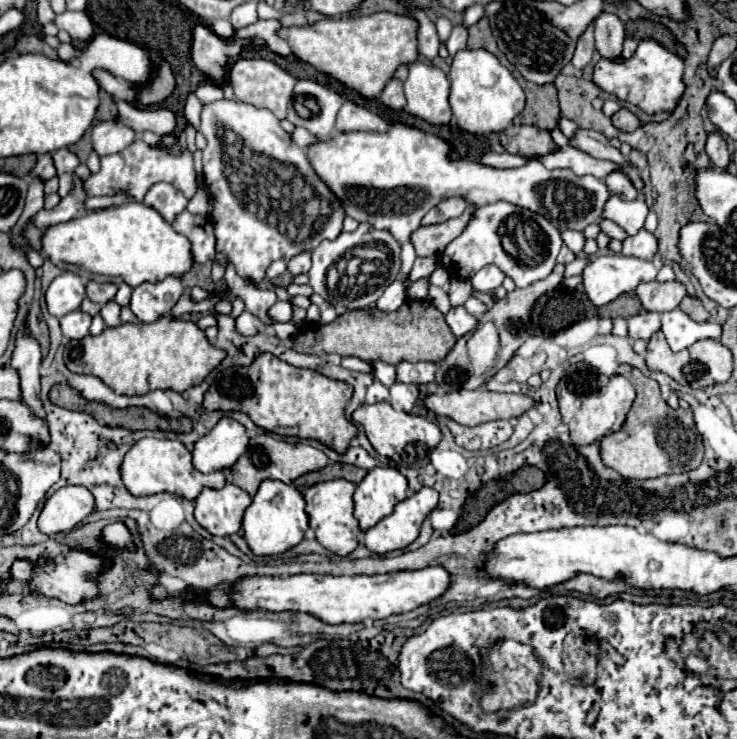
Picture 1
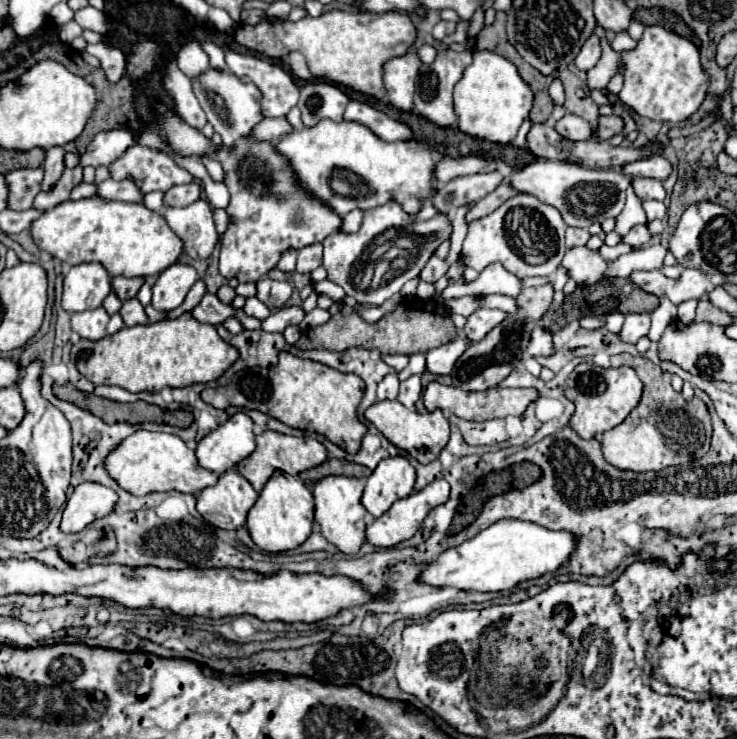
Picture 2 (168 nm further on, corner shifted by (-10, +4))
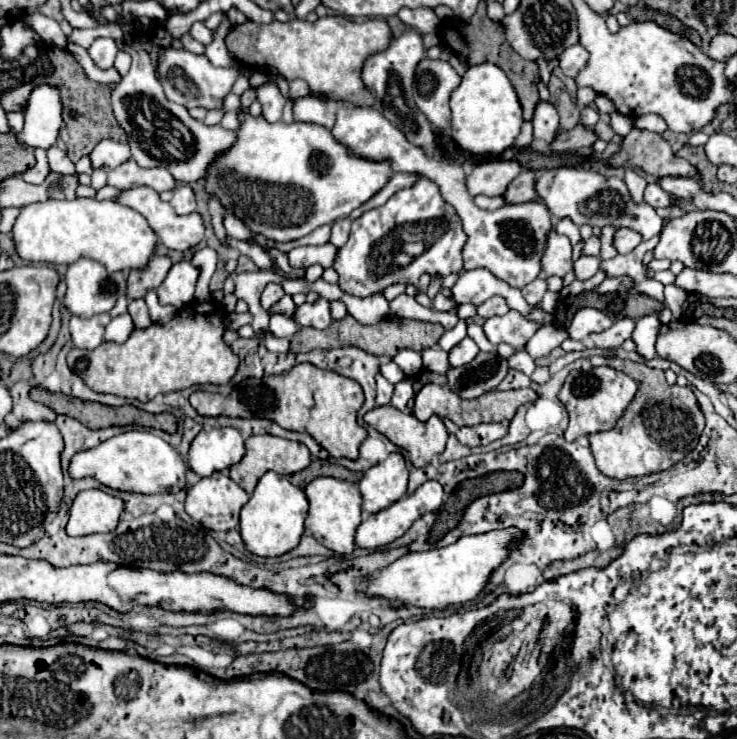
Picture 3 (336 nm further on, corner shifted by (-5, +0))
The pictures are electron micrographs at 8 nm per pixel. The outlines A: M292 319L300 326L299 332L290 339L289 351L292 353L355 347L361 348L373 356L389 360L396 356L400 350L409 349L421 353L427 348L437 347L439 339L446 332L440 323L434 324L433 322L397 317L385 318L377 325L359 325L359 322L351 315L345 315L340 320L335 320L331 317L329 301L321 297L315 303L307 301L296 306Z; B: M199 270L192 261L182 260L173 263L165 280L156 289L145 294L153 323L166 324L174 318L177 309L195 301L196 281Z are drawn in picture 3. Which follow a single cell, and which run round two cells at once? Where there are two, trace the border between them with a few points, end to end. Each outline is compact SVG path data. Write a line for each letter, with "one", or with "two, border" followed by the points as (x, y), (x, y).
A: two, border (332, 319), (326, 327), (321, 329), (312, 326), (300, 327)
B: two, border (156, 291), (157, 300), (162, 305), (170, 304), (176, 309)

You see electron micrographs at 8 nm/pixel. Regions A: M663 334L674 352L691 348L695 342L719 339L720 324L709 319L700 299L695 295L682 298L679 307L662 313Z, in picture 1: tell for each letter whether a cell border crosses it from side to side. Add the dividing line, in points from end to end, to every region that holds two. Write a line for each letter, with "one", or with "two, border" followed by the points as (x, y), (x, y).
A: two, border (678, 307), (695, 320), (709, 319)

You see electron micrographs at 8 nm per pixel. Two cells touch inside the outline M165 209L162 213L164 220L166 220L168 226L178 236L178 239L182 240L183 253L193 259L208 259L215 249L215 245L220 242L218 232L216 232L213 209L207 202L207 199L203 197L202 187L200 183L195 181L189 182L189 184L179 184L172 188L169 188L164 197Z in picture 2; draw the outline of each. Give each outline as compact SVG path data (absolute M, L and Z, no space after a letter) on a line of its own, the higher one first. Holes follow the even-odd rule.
M193 181L169 188L165 193L164 205L165 207L184 208L201 198L203 198L201 184Z
M204 197L184 208L165 207L162 215L168 226L176 233L178 239L182 240L183 253L190 258L208 259L213 253L215 245L220 242L214 224L213 209Z

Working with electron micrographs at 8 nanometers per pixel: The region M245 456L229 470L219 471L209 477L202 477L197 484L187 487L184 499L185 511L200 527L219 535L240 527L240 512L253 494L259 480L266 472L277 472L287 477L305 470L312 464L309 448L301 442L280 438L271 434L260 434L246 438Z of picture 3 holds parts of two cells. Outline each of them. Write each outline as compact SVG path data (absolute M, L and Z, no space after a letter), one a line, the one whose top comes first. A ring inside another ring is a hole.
M260 434L246 438L245 449L245 456L243 456L243 459L239 463L230 467L229 473L230 478L238 486L241 486L248 495L253 494L259 480L261 480L266 472L273 471L277 472L277 474L290 477L292 474L308 468L313 461L312 454L305 444L271 434Z
M229 470L219 471L209 477L202 477L197 484L187 487L184 499L185 511L200 527L219 535L225 535L231 529L240 527L240 512L247 504L250 495L230 478Z

